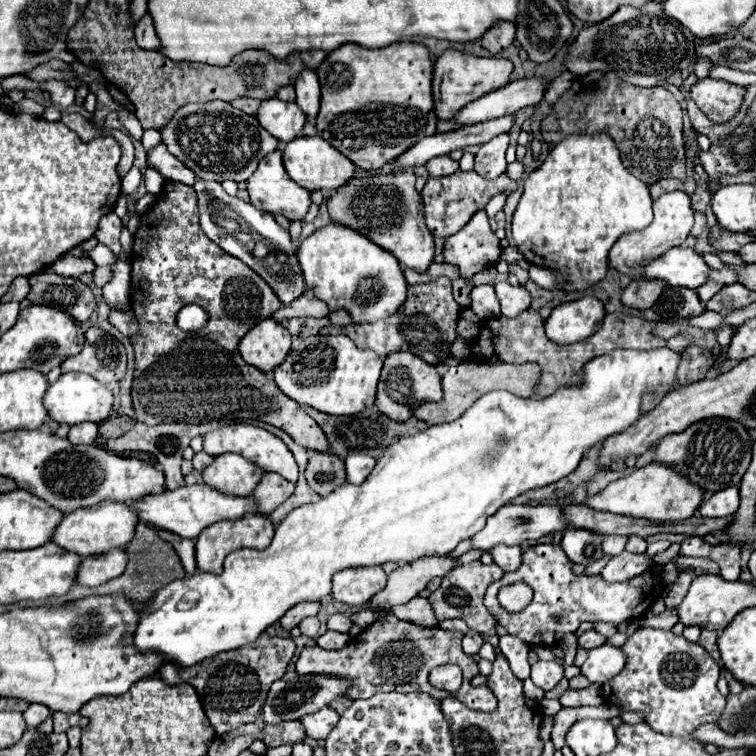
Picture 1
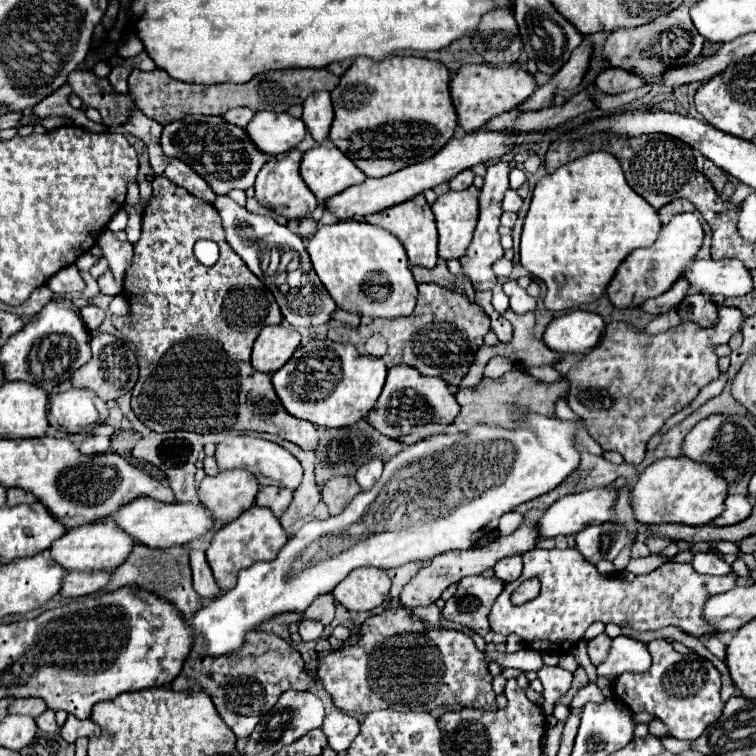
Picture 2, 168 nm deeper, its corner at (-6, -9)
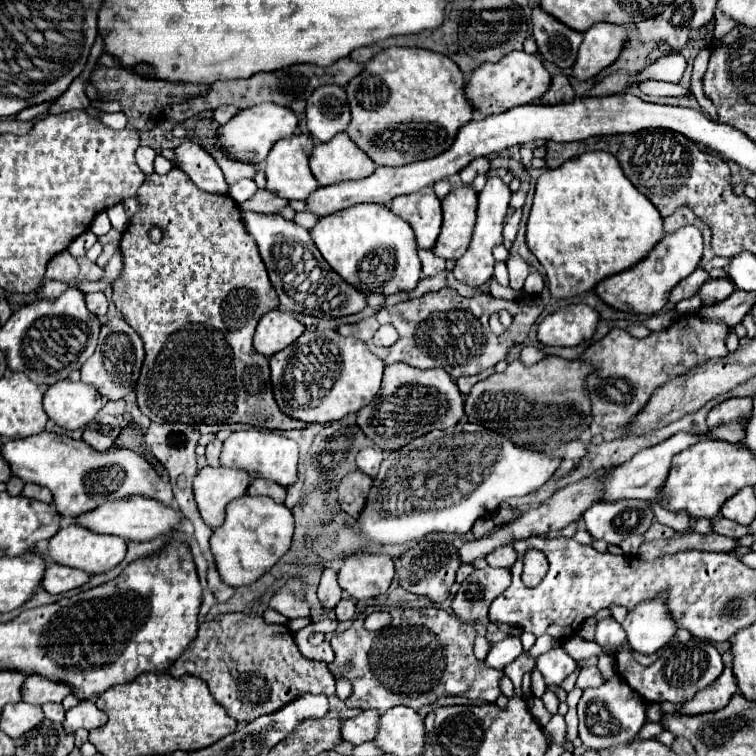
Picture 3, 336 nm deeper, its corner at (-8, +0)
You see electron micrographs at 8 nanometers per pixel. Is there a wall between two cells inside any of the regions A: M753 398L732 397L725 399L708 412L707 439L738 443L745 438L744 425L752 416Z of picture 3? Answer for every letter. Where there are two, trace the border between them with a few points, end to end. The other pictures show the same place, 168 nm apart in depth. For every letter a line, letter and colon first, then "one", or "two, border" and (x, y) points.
A: two, border (742, 423), (738, 420), (731, 420), (726, 424), (709, 430)

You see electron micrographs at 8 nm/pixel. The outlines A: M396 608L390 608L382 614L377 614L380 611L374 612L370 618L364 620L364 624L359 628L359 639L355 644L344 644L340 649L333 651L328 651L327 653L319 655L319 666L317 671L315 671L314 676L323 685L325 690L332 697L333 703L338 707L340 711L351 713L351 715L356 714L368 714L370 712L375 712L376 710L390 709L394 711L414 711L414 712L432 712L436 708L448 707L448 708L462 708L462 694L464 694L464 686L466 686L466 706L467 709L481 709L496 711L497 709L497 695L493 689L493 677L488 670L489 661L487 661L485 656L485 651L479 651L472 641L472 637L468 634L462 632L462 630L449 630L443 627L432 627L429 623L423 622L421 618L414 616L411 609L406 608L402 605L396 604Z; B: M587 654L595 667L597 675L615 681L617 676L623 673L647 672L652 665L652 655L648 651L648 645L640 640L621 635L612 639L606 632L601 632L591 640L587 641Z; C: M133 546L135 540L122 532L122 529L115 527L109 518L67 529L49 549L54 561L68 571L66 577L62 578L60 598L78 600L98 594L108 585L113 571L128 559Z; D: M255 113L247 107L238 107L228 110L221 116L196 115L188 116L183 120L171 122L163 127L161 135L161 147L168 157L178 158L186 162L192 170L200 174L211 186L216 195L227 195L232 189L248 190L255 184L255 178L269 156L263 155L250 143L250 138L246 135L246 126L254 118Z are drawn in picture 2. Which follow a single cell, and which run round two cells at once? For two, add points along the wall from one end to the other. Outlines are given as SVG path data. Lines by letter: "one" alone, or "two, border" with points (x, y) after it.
A: one
B: two, border (612, 639), (605, 659), (596, 666)
C: two, border (68, 572), (73, 570), (106, 570), (111, 573)
D: two, border (220, 117), (232, 123), (244, 128)

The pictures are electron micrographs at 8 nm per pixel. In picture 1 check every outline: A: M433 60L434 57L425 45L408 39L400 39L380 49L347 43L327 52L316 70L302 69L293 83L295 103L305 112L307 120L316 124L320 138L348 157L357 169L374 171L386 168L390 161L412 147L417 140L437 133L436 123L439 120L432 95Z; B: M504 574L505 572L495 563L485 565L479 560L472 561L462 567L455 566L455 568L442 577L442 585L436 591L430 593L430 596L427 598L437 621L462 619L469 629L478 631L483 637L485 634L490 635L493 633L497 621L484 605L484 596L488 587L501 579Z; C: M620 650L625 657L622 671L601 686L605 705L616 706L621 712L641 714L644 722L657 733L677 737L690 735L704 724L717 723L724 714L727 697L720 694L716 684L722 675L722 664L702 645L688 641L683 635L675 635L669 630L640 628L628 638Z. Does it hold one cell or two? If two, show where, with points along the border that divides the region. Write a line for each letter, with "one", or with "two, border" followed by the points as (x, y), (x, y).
A: two, border (315, 70), (320, 85), (320, 104), (315, 122)
B: one
C: one

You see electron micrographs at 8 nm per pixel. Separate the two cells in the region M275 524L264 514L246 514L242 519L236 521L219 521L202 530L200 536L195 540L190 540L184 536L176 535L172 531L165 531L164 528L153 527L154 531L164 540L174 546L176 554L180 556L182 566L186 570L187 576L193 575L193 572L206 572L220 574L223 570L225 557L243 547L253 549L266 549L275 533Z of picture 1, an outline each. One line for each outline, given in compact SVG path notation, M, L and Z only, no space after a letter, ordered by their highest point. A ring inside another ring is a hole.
M246 514L236 521L219 521L202 530L200 536L195 538L195 558L197 570L212 574L220 574L223 570L225 557L243 547L253 549L266 549L275 533L275 524L264 514Z
M153 527L154 531L164 540L174 546L176 554L180 556L182 566L186 570L187 576L197 572L197 564L195 558L195 540L190 540L184 536L176 535L172 531L165 531L164 528Z

